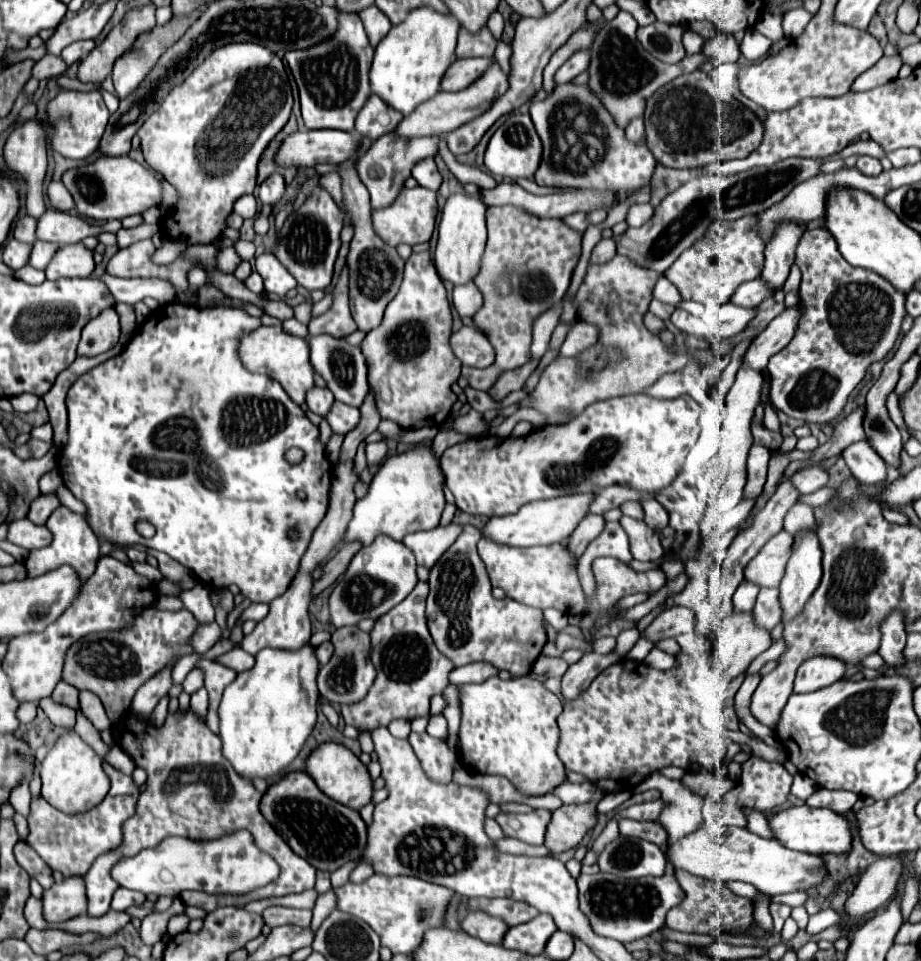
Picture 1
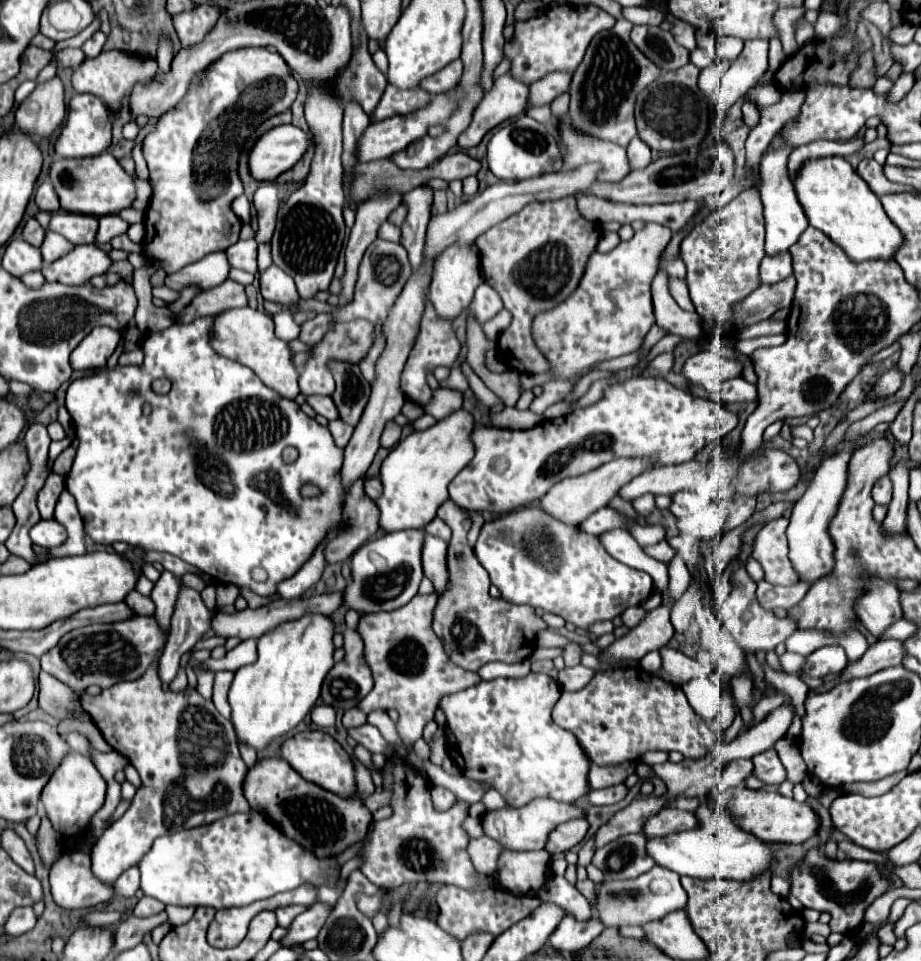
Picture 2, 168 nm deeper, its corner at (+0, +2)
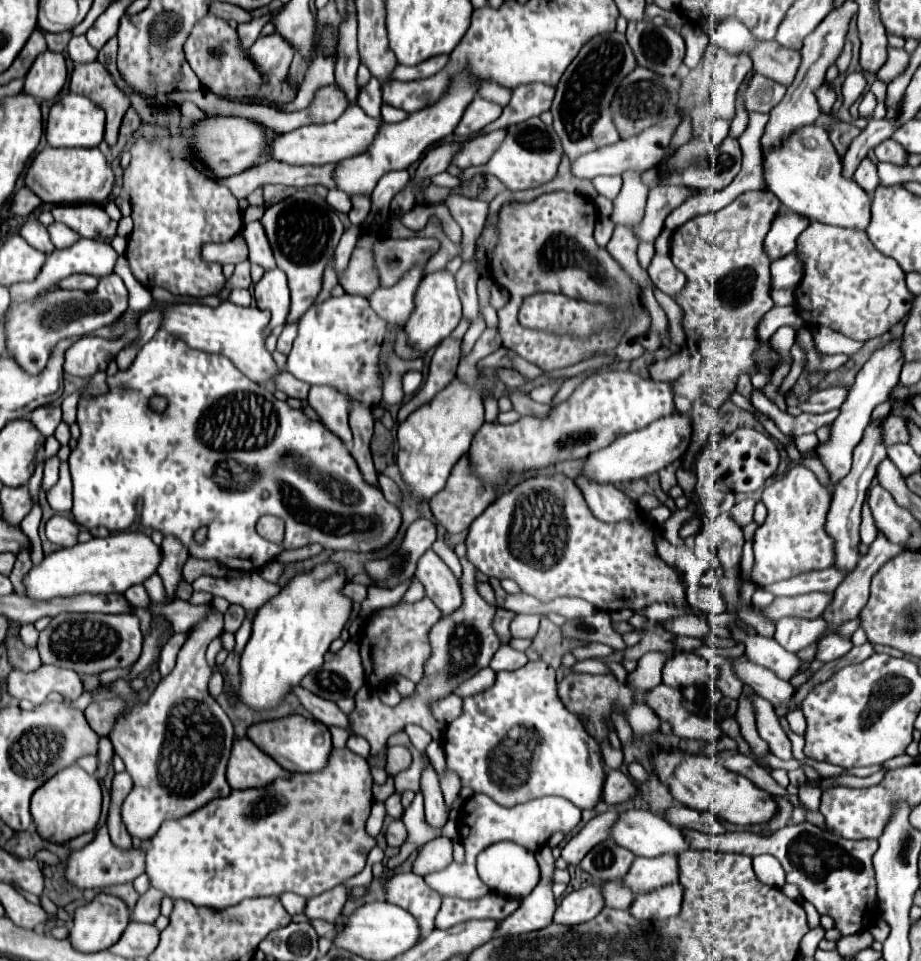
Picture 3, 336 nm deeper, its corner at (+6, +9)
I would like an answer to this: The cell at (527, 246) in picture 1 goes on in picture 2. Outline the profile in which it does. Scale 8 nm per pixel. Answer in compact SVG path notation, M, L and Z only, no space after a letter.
M565 197L559 201L535 201L525 205L519 213L507 217L475 239L485 283L499 293L503 307L513 317L511 325L497 341L497 351L509 369L533 375L547 373L549 363L543 353L539 353L531 335L533 319L535 315L553 309L553 301L563 301L575 291L599 235L601 227L579 215L575 197Z

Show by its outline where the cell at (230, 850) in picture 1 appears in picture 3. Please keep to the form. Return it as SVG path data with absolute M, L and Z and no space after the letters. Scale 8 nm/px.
M333 748L333 754L329 756L329 766L325 766L325 770L319 770L317 774L291 774L289 778L277 778L275 782L269 782L269 786L263 786L263 790L231 790L229 796L215 798L213 802L209 802L209 806L195 810L195 814L187 814L185 818L179 820L165 820L157 830L157 834L151 838L151 846L147 848L147 874L151 878L151 886L163 890L171 898L183 898L193 902L195 906L213 906L213 908L235 906L241 900L255 896L281 896L283 892L295 892L305 898L323 894L325 890L331 890L337 884L343 884L355 874L359 874L365 868L369 850L377 844L375 836L369 836L365 830L365 822L371 814L373 804L371 786L373 776L367 760L363 756L357 756L349 748Z

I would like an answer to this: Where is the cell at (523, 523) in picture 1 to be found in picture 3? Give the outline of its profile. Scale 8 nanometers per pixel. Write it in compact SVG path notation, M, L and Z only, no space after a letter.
M675 410L673 414L669 414L669 418L659 418L659 422L649 424L645 430L625 434L613 440L613 444L609 444L607 448L597 450L597 454L591 454L581 474L597 482L611 482L611 484L631 482L631 480L655 474L663 470L667 464L681 458L689 442L691 442L691 420L689 416Z

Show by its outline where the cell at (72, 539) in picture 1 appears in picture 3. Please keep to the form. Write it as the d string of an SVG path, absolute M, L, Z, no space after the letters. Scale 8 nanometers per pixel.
M61 462L59 480L57 480L55 486L49 488L47 500L49 500L49 506L51 506L55 512L71 510L73 498L71 498L71 474L69 474L69 464L67 464L67 462Z

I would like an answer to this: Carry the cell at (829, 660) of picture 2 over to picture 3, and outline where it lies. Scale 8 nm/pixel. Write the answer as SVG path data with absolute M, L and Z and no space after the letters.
M829 634L829 636L825 636L825 638L821 640L821 644L819 644L817 660L823 660L823 662L837 660L837 658L845 656L851 648L853 648L851 638L845 638L843 634Z

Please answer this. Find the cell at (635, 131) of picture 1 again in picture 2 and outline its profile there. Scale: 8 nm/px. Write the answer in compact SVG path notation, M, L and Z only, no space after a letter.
M633 137L627 145L627 157L631 159L631 169L641 169L651 163L651 149L639 137Z

